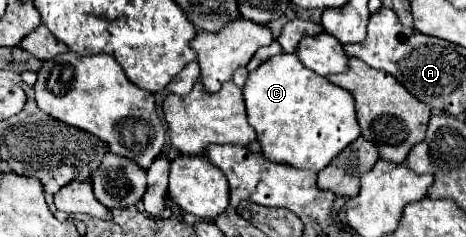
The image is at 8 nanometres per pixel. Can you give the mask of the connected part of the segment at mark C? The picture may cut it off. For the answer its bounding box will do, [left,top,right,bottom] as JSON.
[242,21,360,173]

